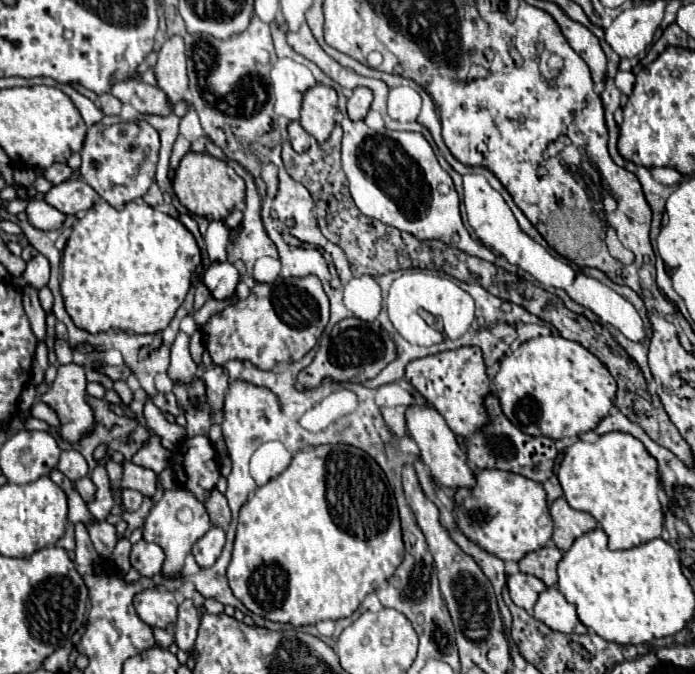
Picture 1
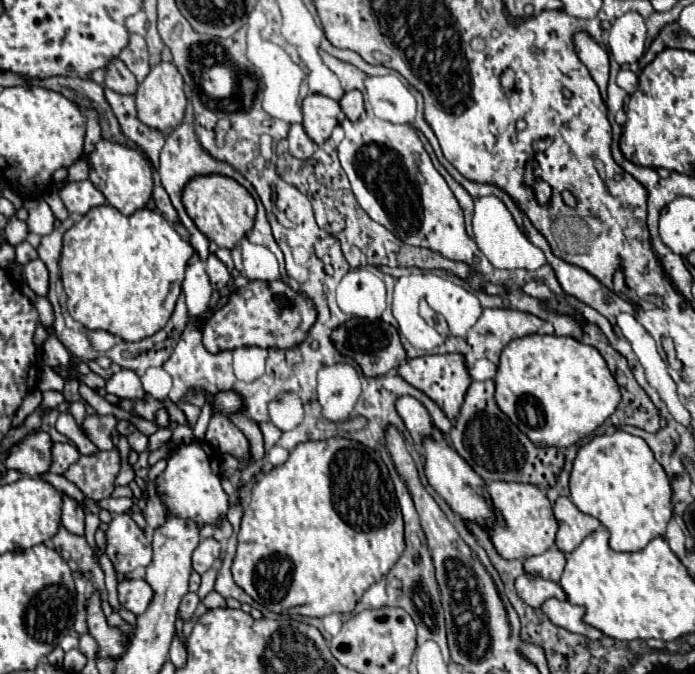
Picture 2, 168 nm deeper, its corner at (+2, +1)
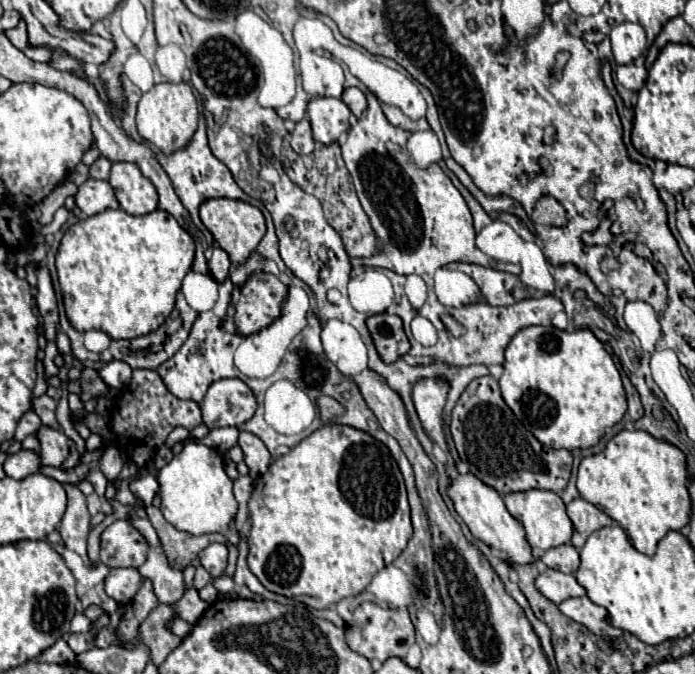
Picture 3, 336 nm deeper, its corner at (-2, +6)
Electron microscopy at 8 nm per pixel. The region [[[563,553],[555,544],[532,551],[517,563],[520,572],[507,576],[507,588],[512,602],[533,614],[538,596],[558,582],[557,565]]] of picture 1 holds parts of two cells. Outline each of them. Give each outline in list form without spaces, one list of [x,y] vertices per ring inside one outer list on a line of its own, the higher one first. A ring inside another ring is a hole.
[[[555,544],[532,551],[517,563],[521,573],[534,575],[541,579],[548,587],[553,587],[558,582],[557,565],[562,560],[563,553]]]
[[[521,572],[507,576],[507,578],[507,588],[512,602],[527,613],[533,614],[538,596],[549,587],[538,577]]]

